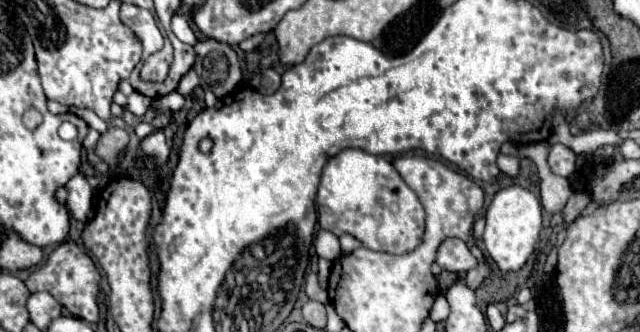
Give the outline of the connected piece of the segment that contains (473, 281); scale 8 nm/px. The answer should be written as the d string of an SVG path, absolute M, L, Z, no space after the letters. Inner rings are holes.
M474 245L472 247L472 255L476 257L476 261L478 261L478 265L472 269L472 271L468 271L468 277L466 277L466 283L468 283L468 287L470 289L476 289L488 275L490 275L490 265L488 265L488 261L486 261L486 257L482 255L482 251Z

